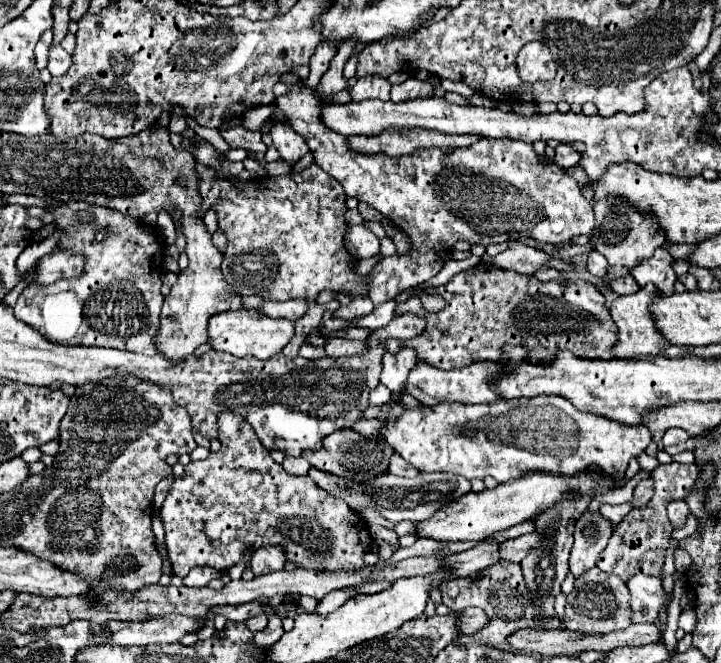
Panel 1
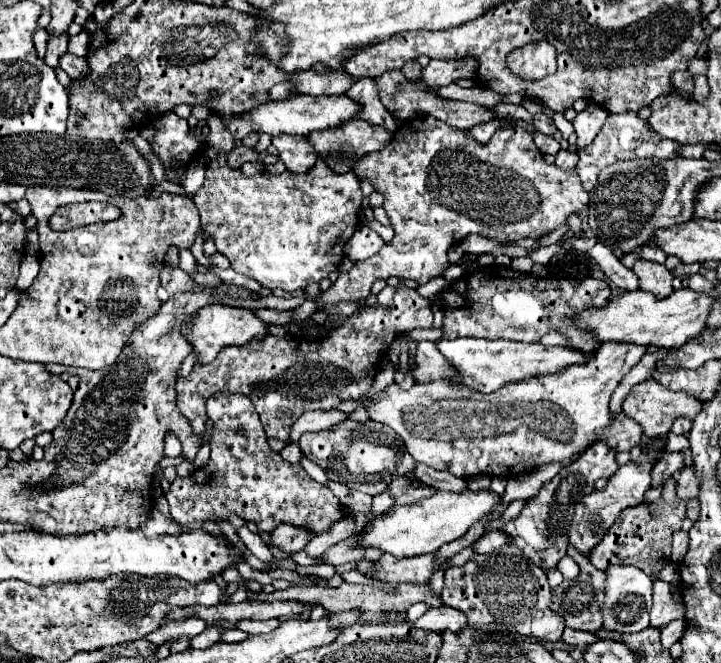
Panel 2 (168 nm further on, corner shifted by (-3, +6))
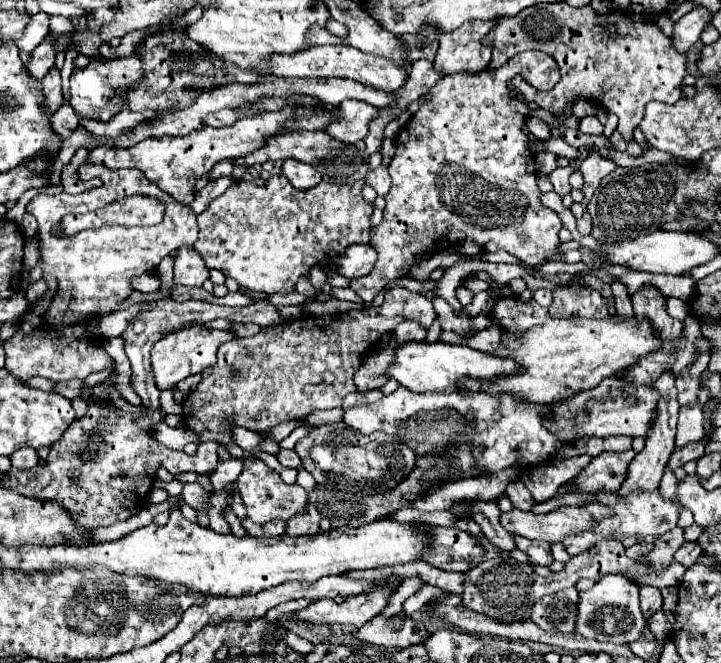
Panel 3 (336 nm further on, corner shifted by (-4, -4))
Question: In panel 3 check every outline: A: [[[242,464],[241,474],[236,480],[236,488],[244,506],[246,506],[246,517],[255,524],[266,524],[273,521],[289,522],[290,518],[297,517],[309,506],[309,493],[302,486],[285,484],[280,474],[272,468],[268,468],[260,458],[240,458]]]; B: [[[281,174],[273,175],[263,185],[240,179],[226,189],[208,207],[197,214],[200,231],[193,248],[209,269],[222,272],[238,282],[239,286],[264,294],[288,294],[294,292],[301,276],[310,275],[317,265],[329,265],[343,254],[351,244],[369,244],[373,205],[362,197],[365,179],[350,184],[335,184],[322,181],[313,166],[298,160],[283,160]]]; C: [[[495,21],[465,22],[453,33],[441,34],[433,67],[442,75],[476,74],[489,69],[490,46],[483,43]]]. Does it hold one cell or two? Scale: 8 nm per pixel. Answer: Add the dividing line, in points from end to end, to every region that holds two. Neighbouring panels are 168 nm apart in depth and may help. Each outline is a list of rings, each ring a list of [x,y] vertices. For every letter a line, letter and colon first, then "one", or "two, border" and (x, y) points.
A: one
B: two, border (281, 174), (298, 189), (306, 189), (321, 181)
C: one

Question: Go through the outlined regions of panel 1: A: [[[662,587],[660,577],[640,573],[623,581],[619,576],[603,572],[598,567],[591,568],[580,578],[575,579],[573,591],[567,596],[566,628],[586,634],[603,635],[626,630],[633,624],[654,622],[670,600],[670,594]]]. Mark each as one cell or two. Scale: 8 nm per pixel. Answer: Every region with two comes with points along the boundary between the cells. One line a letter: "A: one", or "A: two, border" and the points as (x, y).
A: two, border (625, 581), (625, 586), (630, 595), (630, 620), (633, 623)

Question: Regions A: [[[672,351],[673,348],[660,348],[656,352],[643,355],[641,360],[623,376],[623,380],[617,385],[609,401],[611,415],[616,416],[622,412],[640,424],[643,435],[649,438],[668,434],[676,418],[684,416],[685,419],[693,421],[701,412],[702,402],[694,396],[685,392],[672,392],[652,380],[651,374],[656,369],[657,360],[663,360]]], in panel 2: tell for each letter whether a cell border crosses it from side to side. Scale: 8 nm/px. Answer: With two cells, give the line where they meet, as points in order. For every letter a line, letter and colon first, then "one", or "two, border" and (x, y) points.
A: two, border (651, 379), (648, 378), (637, 383), (624, 396), (620, 406), (622, 411)

